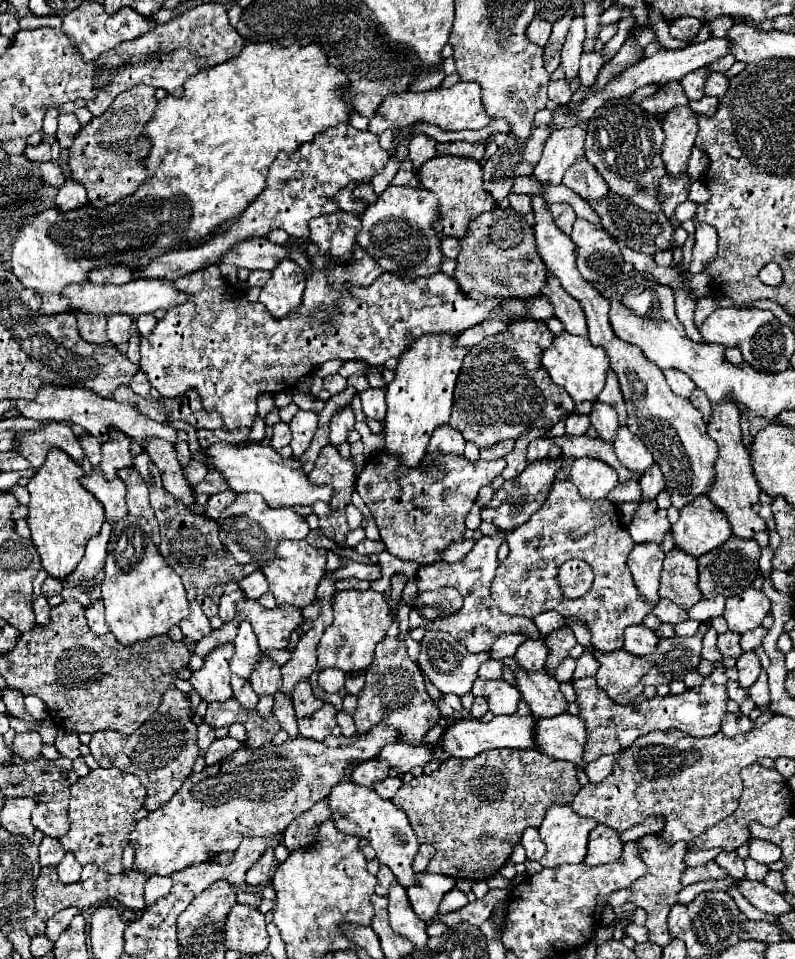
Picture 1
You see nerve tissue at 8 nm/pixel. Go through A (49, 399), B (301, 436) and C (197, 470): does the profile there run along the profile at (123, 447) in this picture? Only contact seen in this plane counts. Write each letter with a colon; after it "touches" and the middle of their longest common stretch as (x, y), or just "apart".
A: touches (118, 431)
B: apart
C: apart

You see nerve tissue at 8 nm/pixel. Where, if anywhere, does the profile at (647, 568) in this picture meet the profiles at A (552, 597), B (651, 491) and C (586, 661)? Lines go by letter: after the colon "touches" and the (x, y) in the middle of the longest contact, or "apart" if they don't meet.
A: touches (633, 578)
B: apart
C: apart

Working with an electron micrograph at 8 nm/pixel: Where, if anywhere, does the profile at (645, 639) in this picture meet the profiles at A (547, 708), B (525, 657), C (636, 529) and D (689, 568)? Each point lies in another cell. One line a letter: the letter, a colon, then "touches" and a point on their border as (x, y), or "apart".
A: apart
B: apart
C: apart
D: apart

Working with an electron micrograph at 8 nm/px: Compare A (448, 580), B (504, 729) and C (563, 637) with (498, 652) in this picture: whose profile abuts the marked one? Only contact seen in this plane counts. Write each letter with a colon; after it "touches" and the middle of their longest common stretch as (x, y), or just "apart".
A: touches (506, 632)
B: apart
C: apart

